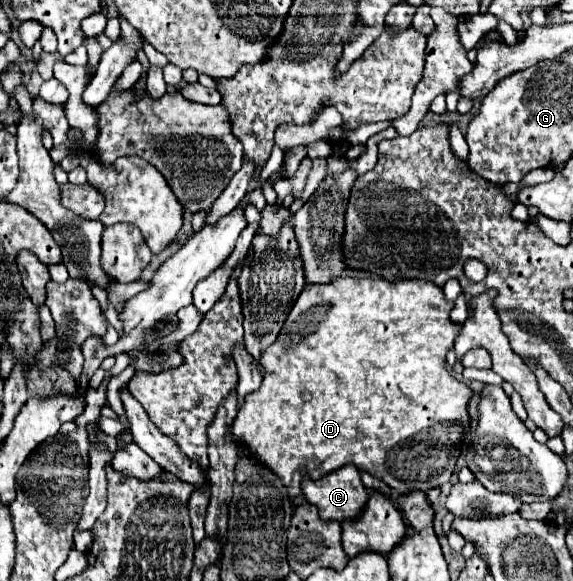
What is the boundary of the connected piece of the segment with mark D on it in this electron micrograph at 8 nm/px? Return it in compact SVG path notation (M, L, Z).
M338 278L328 284L310 284L304 292L298 296L288 320L284 322L284 328L278 336L278 340L262 354L262 364L266 368L262 386L246 396L244 408L238 412L236 420L232 422L232 434L234 440L244 440L250 448L250 452L270 466L288 486L290 498L294 500L300 496L300 482L302 476L308 472L312 478L320 478L344 464L356 464L360 470L370 472L376 478L382 478L390 488L394 488L400 494L406 494L410 490L430 490L440 488L446 484L456 468L456 460L462 450L462 436L470 432L470 416L468 416L468 402L472 398L472 390L450 376L446 368L446 354L454 346L456 336L462 330L462 324L456 324L450 320L450 312L454 308L454 302L444 300L444 292L440 286L428 282L428 280L384 280L384 278Z

